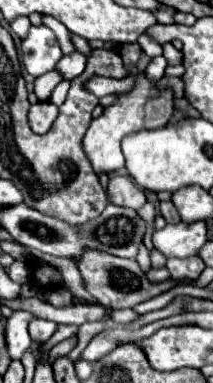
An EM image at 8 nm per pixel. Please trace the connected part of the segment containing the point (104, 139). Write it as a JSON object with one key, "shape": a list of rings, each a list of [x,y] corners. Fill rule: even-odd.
{"shape":[[[144,72],[136,76],[134,88],[116,98],[114,104],[104,108],[102,116],[92,120],[86,136],[84,136],[84,152],[90,158],[94,172],[112,172],[124,166],[124,154],[120,150],[120,142],[126,134],[144,130],[144,128],[162,128],[170,122],[174,114],[174,90],[158,88],[156,82],[146,78]]]}

